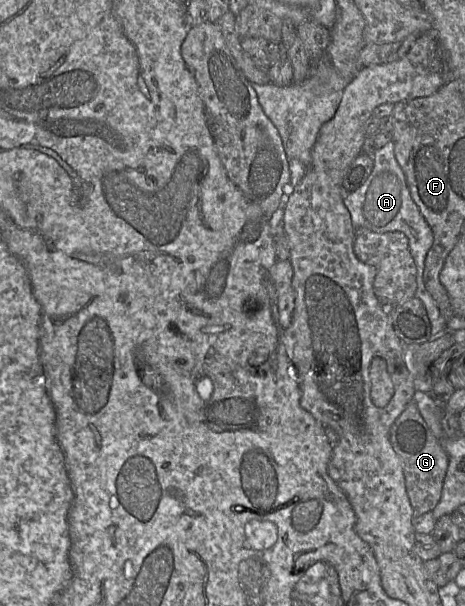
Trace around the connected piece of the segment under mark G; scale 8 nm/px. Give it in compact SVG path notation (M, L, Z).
M414 400L406 406L392 424L389 441L402 464L406 492L413 510L413 517L432 512L441 497L449 459L439 439L434 436L422 418Z

